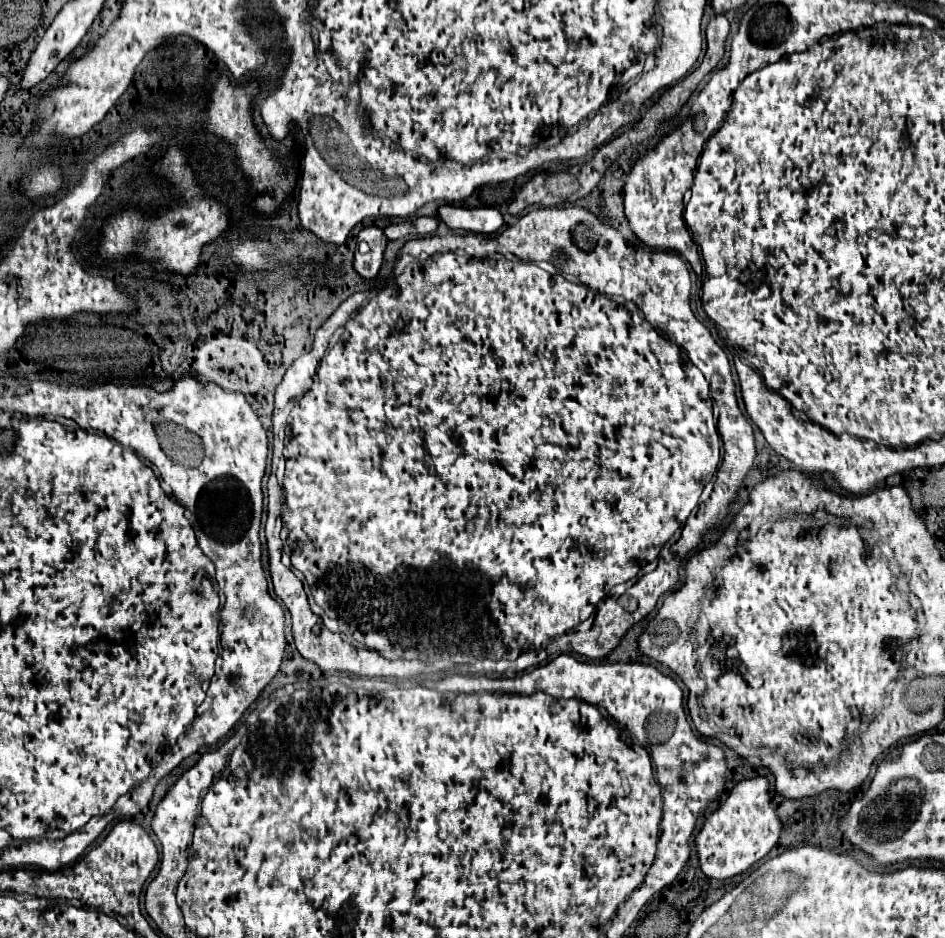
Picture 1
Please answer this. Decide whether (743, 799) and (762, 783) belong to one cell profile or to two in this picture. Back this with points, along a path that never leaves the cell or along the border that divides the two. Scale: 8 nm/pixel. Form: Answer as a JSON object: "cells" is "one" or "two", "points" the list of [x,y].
{"cells":"one","points":[[753,791]]}

